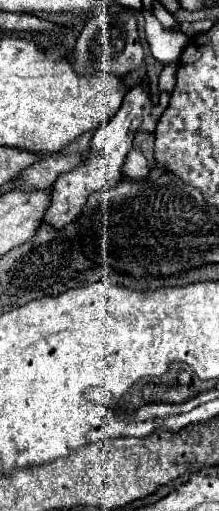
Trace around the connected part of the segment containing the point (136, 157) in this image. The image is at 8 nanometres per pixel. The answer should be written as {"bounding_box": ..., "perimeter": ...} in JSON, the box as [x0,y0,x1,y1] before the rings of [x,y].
{"bounding_box":[122,148,148,178],"perimeter":[[[132,148],[130,156],[126,158],[126,166],[122,168],[122,172],[130,178],[144,178],[148,174],[148,162],[136,148]]]}

